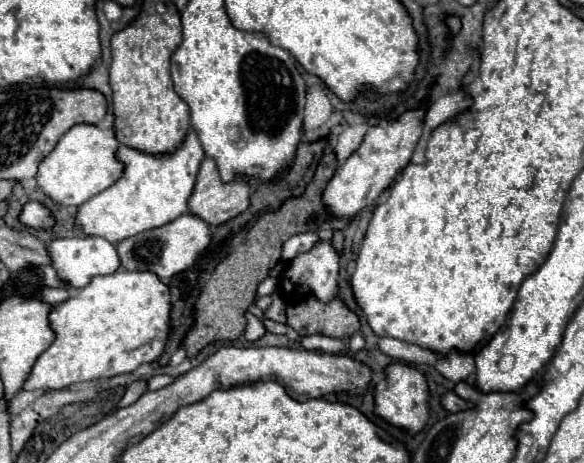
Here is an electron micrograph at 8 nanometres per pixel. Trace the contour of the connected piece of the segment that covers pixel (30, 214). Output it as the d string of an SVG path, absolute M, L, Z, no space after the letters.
M38 202L24 204L24 210L20 214L20 220L26 226L32 226L32 228L52 228L54 226L54 218L50 216L50 210L46 210Z

